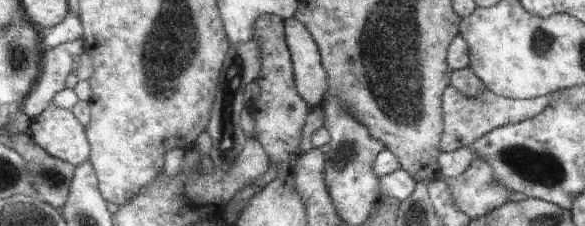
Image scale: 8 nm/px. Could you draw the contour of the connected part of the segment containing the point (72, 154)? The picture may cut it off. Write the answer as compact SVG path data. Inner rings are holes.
M52 103L44 114L31 121L29 130L45 150L75 167L85 165L92 158L87 127L71 109Z

